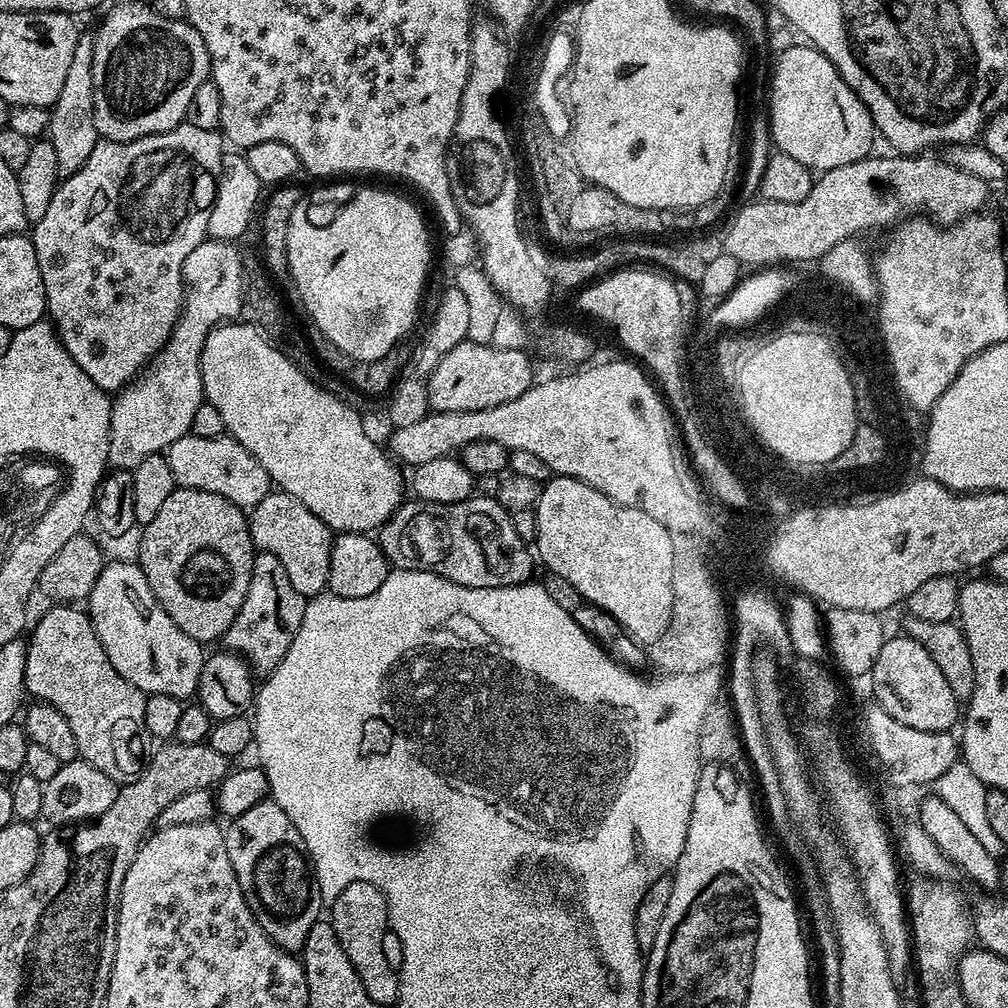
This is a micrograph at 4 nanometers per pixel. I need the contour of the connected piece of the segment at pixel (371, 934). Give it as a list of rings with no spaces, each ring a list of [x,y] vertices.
[[[350,882],[338,894],[338,898],[330,906],[330,922],[334,926],[334,934],[338,934],[338,942],[342,942],[342,950],[346,950],[346,958],[350,958],[350,966],[354,966],[354,974],[362,978],[362,986],[366,994],[374,998],[382,1006],[395,1005],[400,998],[400,978],[397,969],[386,962],[382,951],[382,938],[390,931],[388,923],[388,907],[386,898],[370,882]]]

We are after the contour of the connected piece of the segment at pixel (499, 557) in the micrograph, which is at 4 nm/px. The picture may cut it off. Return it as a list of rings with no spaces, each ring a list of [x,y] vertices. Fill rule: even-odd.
[[[473,494],[453,504],[425,504],[415,498],[401,503],[396,513],[378,530],[378,543],[393,569],[438,574],[471,588],[505,588],[533,579],[534,552],[518,538],[511,519],[495,520],[487,512],[501,511],[491,496]]]

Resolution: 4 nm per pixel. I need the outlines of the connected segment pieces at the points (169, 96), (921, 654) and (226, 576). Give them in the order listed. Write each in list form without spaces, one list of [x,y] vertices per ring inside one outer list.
[[[147,3],[114,5],[105,14],[104,21],[100,24],[100,29],[94,32],[92,45],[94,46],[94,60],[92,62],[92,69],[94,70],[94,122],[96,123],[97,133],[106,140],[137,140],[155,132],[165,132],[185,123],[188,107],[190,106],[190,98],[194,94],[195,88],[202,86],[202,82],[209,79],[210,76],[208,51],[202,42],[202,38],[192,29],[191,24],[184,20],[162,18],[162,14],[158,14]]]
[[[897,634],[893,640],[892,637],[885,639],[872,667],[871,680],[875,703],[902,722],[902,726],[914,726],[914,730],[923,732],[946,732],[955,720],[957,723],[958,702],[954,690],[950,690],[950,682],[946,682],[942,670],[938,670],[938,662],[934,662],[924,647],[909,636]]]
[[[176,487],[166,498],[166,503],[158,509],[158,514],[150,523],[143,525],[140,536],[140,569],[154,590],[154,598],[174,618],[174,626],[202,646],[208,646],[211,640],[219,641],[230,630],[238,610],[248,593],[252,581],[252,567],[257,547],[252,542],[248,529],[248,517],[245,509],[234,502],[222,498],[222,494],[210,494],[206,490]]]

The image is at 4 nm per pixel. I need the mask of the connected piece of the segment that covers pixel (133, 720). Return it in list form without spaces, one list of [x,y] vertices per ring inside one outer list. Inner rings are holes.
[[[52,606],[48,613],[36,624],[32,632],[32,640],[27,641],[28,657],[26,658],[26,678],[24,687],[29,697],[37,701],[53,704],[70,722],[70,730],[74,730],[74,738],[78,742],[78,753],[88,763],[93,764],[102,774],[117,782],[127,782],[139,778],[149,759],[148,744],[150,737],[146,730],[145,693],[139,692],[114,666],[110,666],[110,658],[106,658],[106,650],[102,650],[102,642],[98,642],[98,634],[92,625],[92,617],[87,611],[76,606]]]

